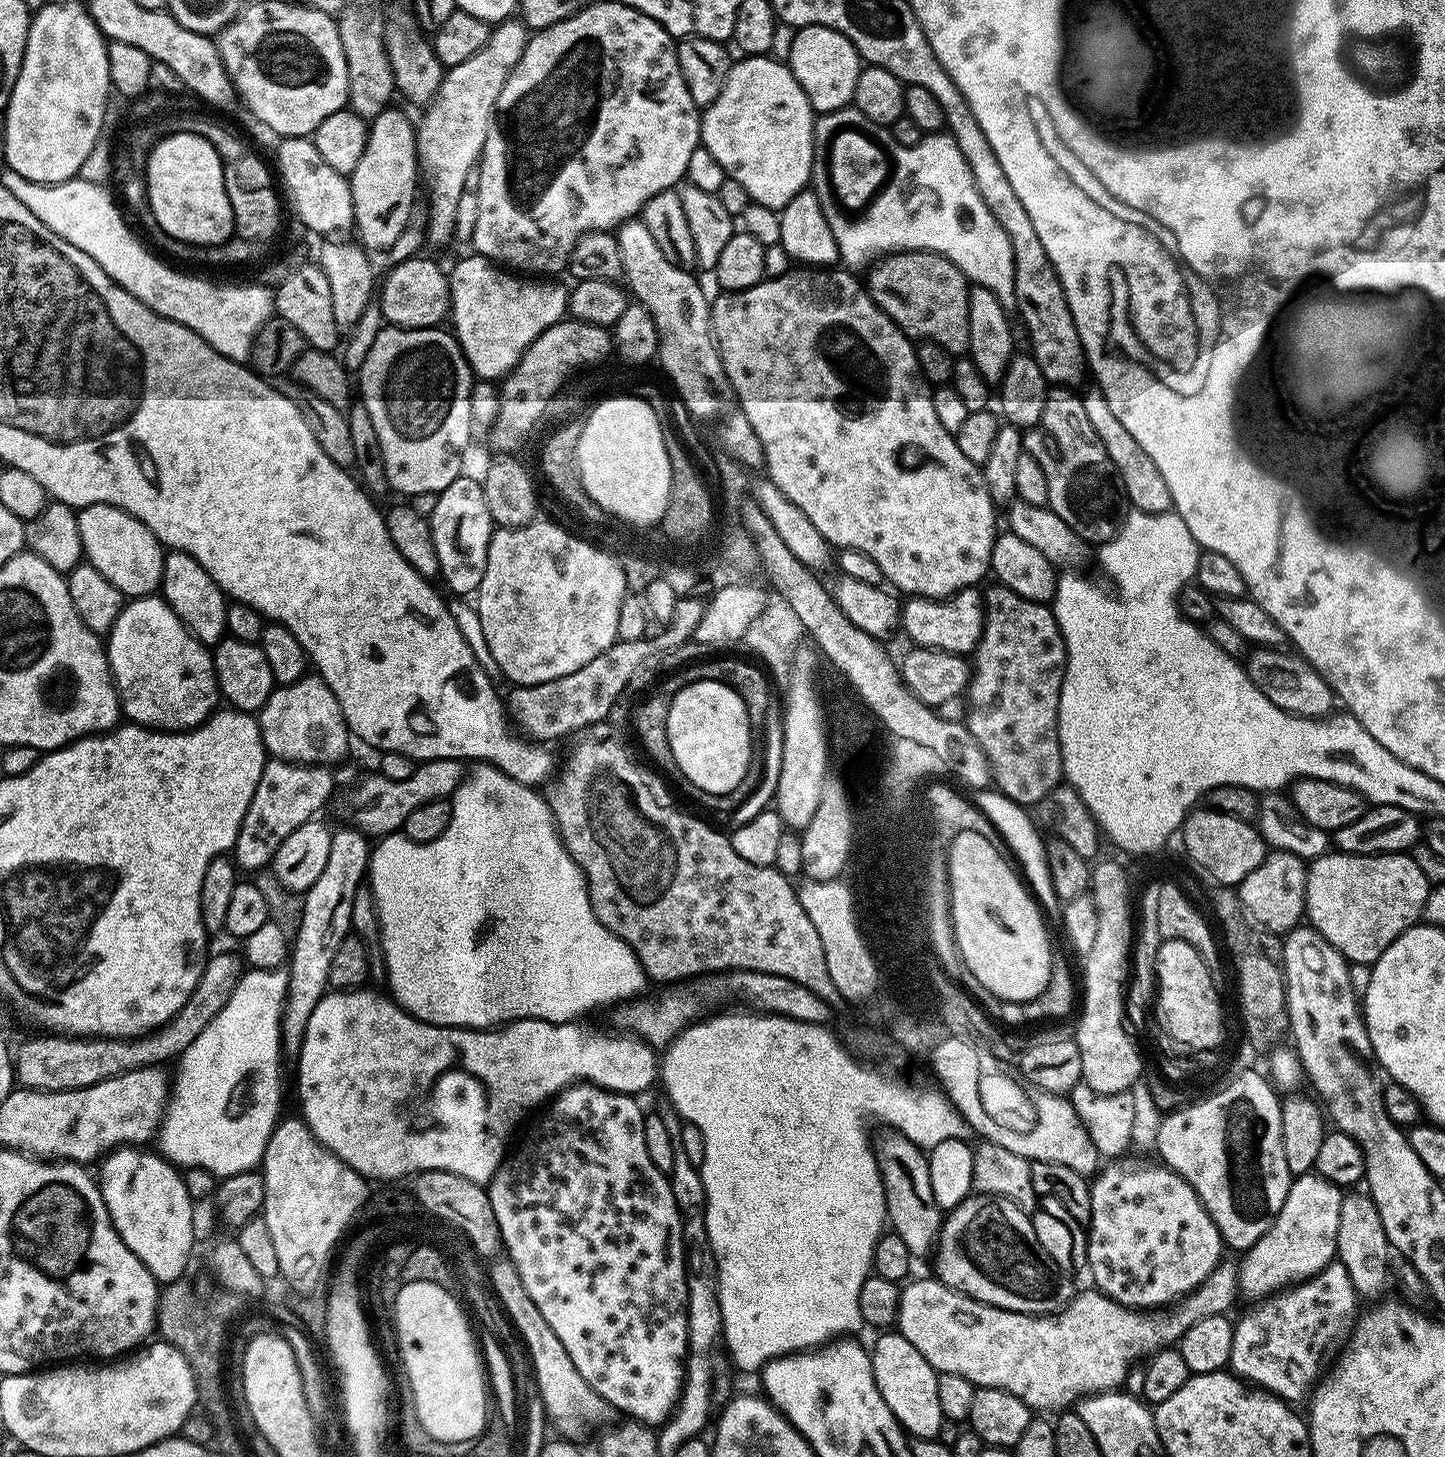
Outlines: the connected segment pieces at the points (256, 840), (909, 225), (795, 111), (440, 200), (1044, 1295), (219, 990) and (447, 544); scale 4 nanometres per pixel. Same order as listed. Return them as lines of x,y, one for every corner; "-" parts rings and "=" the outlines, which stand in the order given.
265,759
262,778
258,778
258,790
254,790
254,798
250,800
246,818
242,818
238,838
232,847
231,855
234,857
237,869
244,871
245,868
246,871
254,874
271,865
278,846
282,846
282,842
286,842
286,838
290,838
290,834
294,834
294,830
302,826
302,822
313,819
319,813
316,811
331,798
332,787
336,784
332,771
331,767
319,764
292,764
289,760
=
947,131
925,135
918,146
896,147
896,160
900,160
900,172
896,172
896,184
884,192
884,200
860,220
860,224
840,224
831,220
828,224
840,247
840,254
849,269
867,269
870,262
893,252
947,253
948,240
952,240
950,258
973,285
989,290
1001,304
1016,303
1014,286
1014,250
1006,230
998,226
998,218
990,214
982,194
978,194
970,166
958,150
958,142
=
771,55
744,56
733,63
722,94
703,109
700,143
718,161
725,177
746,186
749,201
785,208
812,180
814,113
792,69
=
509,18
493,27
488,34
486,46
482,46
482,50
478,50
478,54
473,54
471,58
466,58
466,62
458,62
458,66
447,69
444,73
444,81
440,84
439,90
432,97
431,104
423,109
424,117
421,118
420,124
416,128
416,158
418,168
421,173
428,175
428,210
426,209
426,240
432,244
444,244
447,240
453,239
452,231
454,230
454,213
458,211
458,198
462,198
462,194
468,188
466,182
466,174
470,169
477,167
482,150
486,146
486,134
491,129
493,116
496,114
496,104
498,103
498,94
502,94
502,86
506,86
506,78
510,78
510,74
518,66
518,62
524,59
524,51
530,42
530,29
523,20
519,18
=
973,1194
951,1209
943,1217
940,1234
934,1245
936,1256
935,1279
945,1284
961,1296
977,1300
995,1308
1005,1308
1007,1312
1029,1312
1032,1316
1047,1316
1063,1310
1074,1295
1073,1277
1063,1272
1042,1250
1038,1234
1034,1234
1032,1217
1014,1202
1003,1200
1001,1196
=
213,951
204,963
202,978
194,994
186,998
186,1006
182,1006
182,1010
178,1010
170,1022
144,1036
73,1038
63,1034
36,1034
40,1036
14,1048
15,1083
39,1092
82,1090
130,1070
167,1065
167,1060
175,1061
180,1057
186,1046
191,1046
194,1038
198,1038
198,1034
202,1034
202,1030
206,1030
206,1026
218,1018
222,1006
230,1002
230,994
234,994
234,986
238,986
245,971
246,965
237,953
235,956
232,952
=
468,474
460,475
446,490
436,497
436,505
430,511
432,545
438,550
439,579
448,583
448,588
457,597
467,597
479,589
482,574
486,574
488,551
494,525
490,506
486,506
486,494
479,479
471,480

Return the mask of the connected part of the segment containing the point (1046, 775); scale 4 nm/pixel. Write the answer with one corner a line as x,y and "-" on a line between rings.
996,582
993,585
993,588
985,587
982,592
984,629
970,660
966,725
986,754
995,787
1018,805
1035,806
1062,780
1064,760
1060,757
1058,717
1068,651
1058,622
1047,603
1022,598
1022,594
1014,594
1014,590
1005,584

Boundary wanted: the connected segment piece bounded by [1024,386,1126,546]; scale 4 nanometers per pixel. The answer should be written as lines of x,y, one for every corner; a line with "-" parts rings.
1059,386
1053,387
1049,391
1046,406
1042,406
1042,416
1038,418
1038,422
1033,428
1024,432
1024,451
1027,455
1035,458
1038,466
1042,466
1042,471
1046,474
1046,487
1050,490
1047,507
1052,508
1054,514
1058,514
1058,518
1062,518
1062,522
1066,522
1066,526
1070,526
1070,530
1074,530
1074,534
1078,534
1081,540
1085,542
1093,540
1093,545
1099,546
1106,543
1107,540
1113,540
1120,533
1120,526
1126,519
1126,497
1124,487
1120,484
1120,477
1116,474
1114,462
1110,462
1110,454
1106,454
1106,446
1102,446
1098,434
1094,434
1094,426
1090,426
1090,418
1086,418
1086,406
1083,399
1079,395
1075,396
1076,394
1075,391

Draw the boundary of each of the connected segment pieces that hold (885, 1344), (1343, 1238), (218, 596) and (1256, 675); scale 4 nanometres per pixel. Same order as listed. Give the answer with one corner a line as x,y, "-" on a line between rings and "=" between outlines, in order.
888,1330
877,1336
880,1337
877,1338
876,1345
871,1345
870,1355
874,1370
874,1382
886,1402
886,1406
890,1406
894,1418
905,1433
911,1434
918,1440
937,1439
940,1429
945,1427
946,1421
942,1414
942,1406
938,1406
938,1373
936,1369
930,1366
930,1362
926,1362
926,1358
922,1358
922,1354
918,1354
918,1350
914,1350
914,1346
910,1346
910,1342
906,1342
906,1338
901,1336
899,1331
=
1364,1192
1358,1196
1351,1195
1345,1197
1342,1214
1339,1215
1337,1259
1340,1264
1346,1266
1357,1295
1361,1299
1377,1299
1384,1294
1382,1292
1388,1280
1388,1258
1392,1255
1392,1247
1388,1243
1385,1230
1382,1228
1381,1216
1371,1197
=
169,551
164,558
164,569
160,579
159,591
162,599
174,610
174,614
188,627
188,632
195,640
205,646
214,646
224,639
226,626
226,610
229,601
221,588
216,585
214,578
202,570
202,562
190,558
185,552
=
1256,648
1249,651
1246,656
1246,671
1248,677
1262,690
1262,694
1266,694
1266,698
1270,698
1270,702
1274,702
1274,706
1284,712
1291,712
1294,716
1324,718
1333,711
1334,693
1328,681
1323,680
1307,660
1291,651
1279,648

